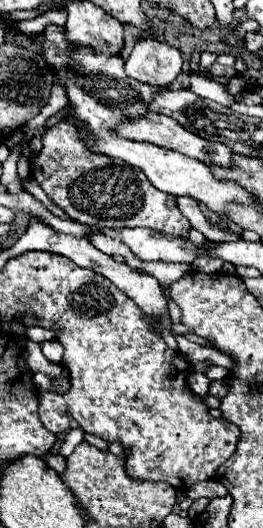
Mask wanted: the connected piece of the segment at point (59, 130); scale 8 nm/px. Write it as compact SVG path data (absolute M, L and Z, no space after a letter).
M65 119L45 131L43 149L29 159L29 165L31 165L31 177L47 193L47 197L57 207L61 207L71 219L77 219L81 223L99 225L99 227L149 227L161 233L181 235L181 237L187 237L187 231L191 229L187 217L177 209L173 195L155 189L151 181L147 181L141 169L135 169L123 161L115 161L113 157L93 153L87 147L87 143L81 139L79 131Z

